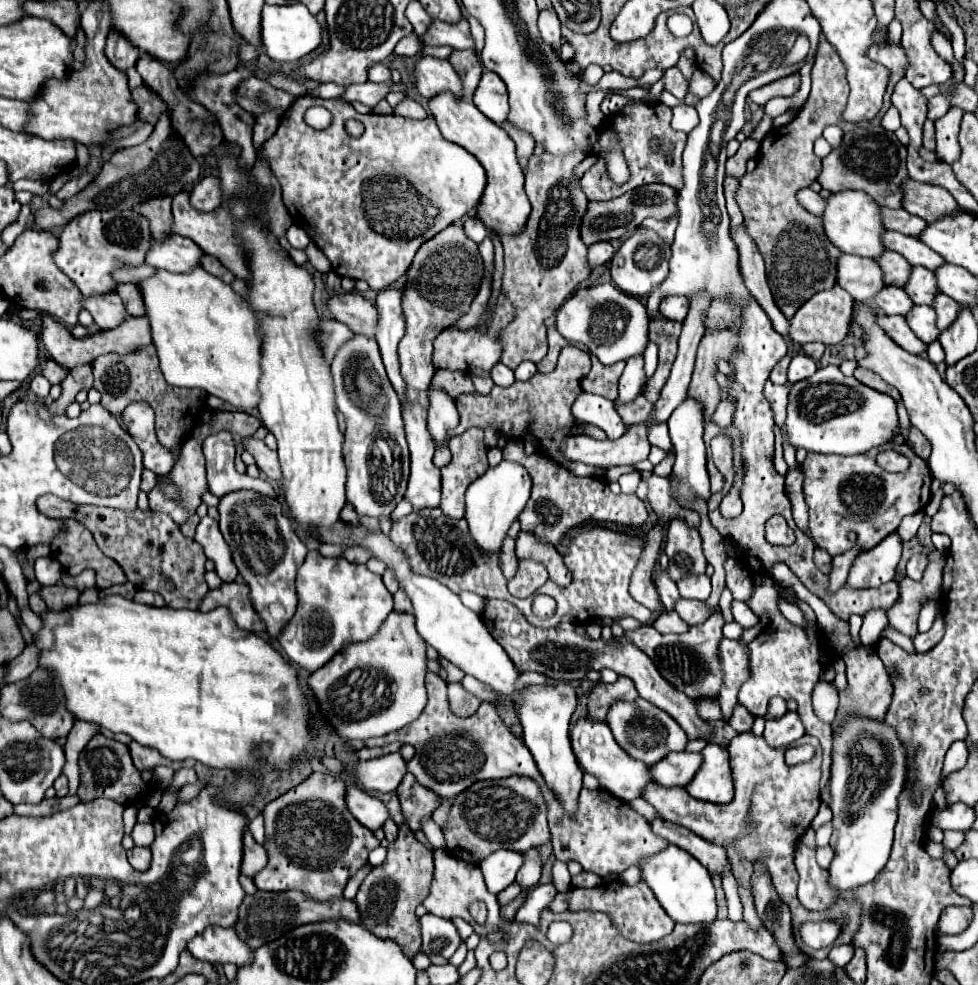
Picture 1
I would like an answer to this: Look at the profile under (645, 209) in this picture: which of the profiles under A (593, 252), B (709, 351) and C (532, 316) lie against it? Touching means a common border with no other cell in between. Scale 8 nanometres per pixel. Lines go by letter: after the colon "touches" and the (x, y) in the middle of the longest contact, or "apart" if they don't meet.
A: touches (598, 241)
B: apart
C: touches (580, 226)

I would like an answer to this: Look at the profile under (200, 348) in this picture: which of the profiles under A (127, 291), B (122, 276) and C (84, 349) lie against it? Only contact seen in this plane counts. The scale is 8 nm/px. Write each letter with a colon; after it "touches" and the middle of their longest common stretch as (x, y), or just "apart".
A: touches (142, 297)
B: touches (148, 277)
C: touches (150, 328)

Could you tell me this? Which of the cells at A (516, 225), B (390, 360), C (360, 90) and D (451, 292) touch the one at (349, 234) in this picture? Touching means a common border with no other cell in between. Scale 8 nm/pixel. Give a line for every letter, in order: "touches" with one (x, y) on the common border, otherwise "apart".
A: touches (468, 153)
B: touches (387, 287)
C: touches (345, 101)
D: touches (423, 243)

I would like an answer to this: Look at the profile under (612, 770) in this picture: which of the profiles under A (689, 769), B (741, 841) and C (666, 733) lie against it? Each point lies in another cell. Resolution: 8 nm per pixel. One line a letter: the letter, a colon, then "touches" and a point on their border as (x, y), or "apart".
A: touches (652, 774)
B: touches (645, 787)
C: touches (624, 749)

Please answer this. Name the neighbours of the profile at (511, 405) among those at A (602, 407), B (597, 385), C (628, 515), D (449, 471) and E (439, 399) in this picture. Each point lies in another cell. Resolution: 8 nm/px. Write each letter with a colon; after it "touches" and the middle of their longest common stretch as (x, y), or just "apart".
A: touches (584, 421)
B: touches (587, 373)
C: touches (552, 460)
D: touches (468, 428)
E: touches (459, 416)

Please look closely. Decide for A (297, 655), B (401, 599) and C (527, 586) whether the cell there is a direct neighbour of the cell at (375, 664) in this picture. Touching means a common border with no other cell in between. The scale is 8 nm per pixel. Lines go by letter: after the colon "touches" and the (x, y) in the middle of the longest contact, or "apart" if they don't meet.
A: touches (355, 641)
B: touches (403, 612)
C: apart

